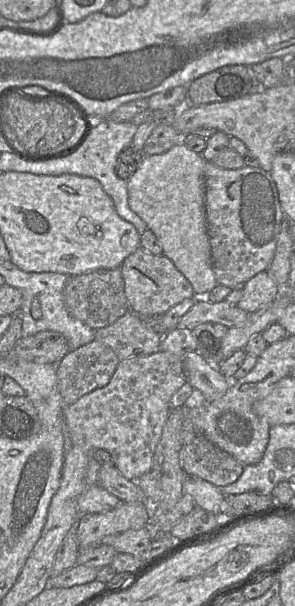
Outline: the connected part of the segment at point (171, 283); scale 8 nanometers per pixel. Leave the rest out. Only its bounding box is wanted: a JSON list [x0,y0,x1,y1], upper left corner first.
[120,247,195,317]

